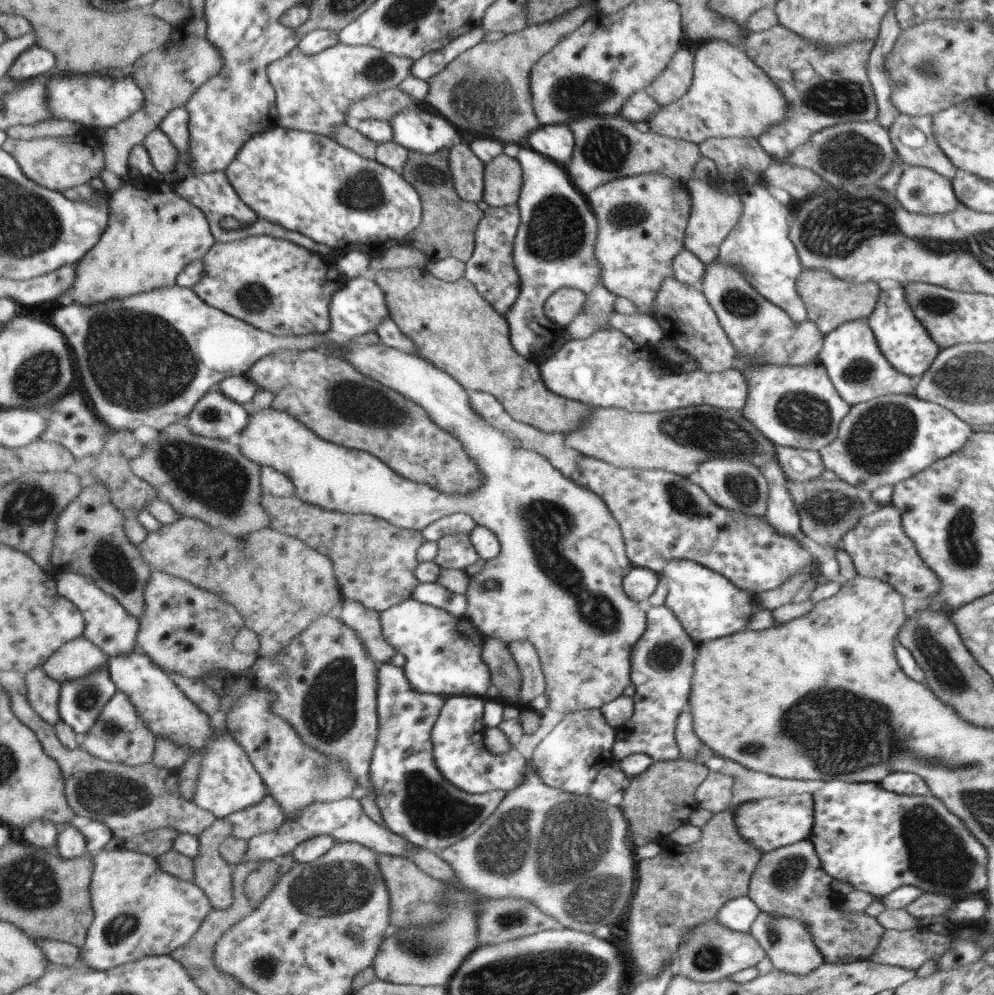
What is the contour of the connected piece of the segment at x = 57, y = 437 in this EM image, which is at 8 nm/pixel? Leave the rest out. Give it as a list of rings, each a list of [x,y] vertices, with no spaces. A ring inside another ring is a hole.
[[[76,390],[68,396],[60,398],[56,404],[52,404],[46,410],[46,420],[48,420],[48,430],[46,430],[46,434],[41,434],[42,440],[60,442],[66,448],[70,448],[78,458],[84,458],[90,454],[99,455],[105,449],[106,436],[110,434],[110,426],[90,408],[82,390]]]

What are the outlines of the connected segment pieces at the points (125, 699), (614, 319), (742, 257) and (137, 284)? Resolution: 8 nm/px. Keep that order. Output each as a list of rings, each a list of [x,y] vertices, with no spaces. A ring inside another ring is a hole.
[[[118,691],[116,696],[108,703],[101,717],[91,731],[80,736],[81,748],[90,754],[115,763],[127,765],[145,765],[155,759],[157,749],[157,736],[151,726],[141,717],[128,693]]]
[[[636,312],[631,315],[614,313],[610,319],[611,326],[627,333],[640,345],[655,345],[664,336],[664,330],[652,314]]]
[[[748,185],[748,189],[741,193],[743,200],[743,214],[731,234],[724,239],[719,248],[717,260],[729,267],[738,267],[747,276],[748,282],[758,292],[771,301],[772,304],[784,309],[794,320],[803,321],[808,319],[805,304],[802,302],[796,286],[797,278],[804,269],[803,261],[800,260],[798,250],[794,242],[788,240],[788,208],[778,204],[776,198],[766,189],[766,185]]]
[[[148,176],[132,177],[123,187],[119,188],[111,196],[111,222],[104,233],[100,242],[81,260],[79,264],[78,276],[75,283],[69,291],[66,291],[64,298],[60,298],[61,303],[80,303],[85,305],[95,305],[98,303],[107,303],[108,301],[130,298],[142,293],[151,293],[152,291],[166,291],[179,282],[181,272],[197,260],[205,260],[207,254],[215,247],[217,238],[211,229],[211,224],[203,210],[200,210],[195,204],[192,204],[187,198],[184,198],[175,188],[175,185],[168,179],[155,181]]]

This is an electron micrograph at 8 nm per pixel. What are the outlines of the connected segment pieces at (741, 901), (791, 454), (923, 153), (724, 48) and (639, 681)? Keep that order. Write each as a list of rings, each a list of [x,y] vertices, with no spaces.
[[[744,895],[727,903],[716,916],[716,920],[729,929],[748,933],[760,914],[762,914],[762,909],[759,905],[751,897]]]
[[[777,445],[774,447],[776,447],[777,468],[781,468],[781,476],[786,476],[786,479],[793,481],[807,481],[818,477],[827,481],[839,479],[835,472],[825,468],[819,451]]]
[[[900,112],[890,130],[895,152],[904,164],[932,169],[951,181],[956,167],[935,141],[933,117],[905,115]]]
[[[710,39],[704,40],[700,48],[695,52],[695,66],[694,66],[694,79],[690,90],[686,92],[682,99],[678,99],[674,103],[664,105],[661,109],[658,109],[648,120],[648,126],[651,131],[668,137],[669,139],[682,139],[683,141],[693,142],[699,145],[704,143],[708,139],[715,138],[745,138],[745,139],[756,139],[761,135],[764,135],[770,131],[773,127],[776,127],[779,123],[784,123],[787,120],[789,114],[789,100],[783,95],[781,88],[753,61],[747,56],[747,53],[740,46],[730,44],[726,40],[722,39]]]
[[[664,605],[650,609],[646,617],[647,628],[631,652],[634,717],[625,726],[620,726],[614,753],[616,762],[644,753],[653,761],[672,763],[682,755],[677,737],[678,722],[690,702],[701,645],[686,633]]]

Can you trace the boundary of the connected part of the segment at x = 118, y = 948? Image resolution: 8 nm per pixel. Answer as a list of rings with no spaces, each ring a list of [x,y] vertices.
[[[118,848],[113,851],[98,852],[93,854],[94,862],[94,876],[92,876],[92,906],[94,906],[94,922],[89,930],[89,935],[87,936],[87,942],[82,947],[81,962],[86,961],[89,965],[96,967],[100,970],[112,970],[122,965],[127,965],[148,957],[159,957],[160,955],[172,955],[180,947],[186,946],[194,936],[196,932],[200,930],[200,926],[204,924],[204,920],[214,912],[215,906],[211,896],[196,882],[185,881],[180,877],[171,875],[166,872],[161,864],[160,859],[156,858],[154,855],[148,853],[139,853],[133,848]]]

